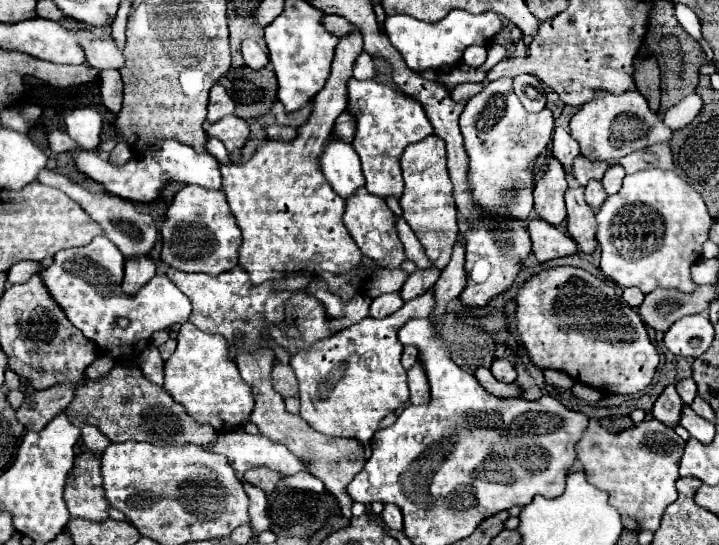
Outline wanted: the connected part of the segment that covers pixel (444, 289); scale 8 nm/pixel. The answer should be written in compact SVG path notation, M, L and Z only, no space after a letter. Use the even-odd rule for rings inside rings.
M458 234L452 258L450 258L448 266L442 270L442 274L434 286L436 306L432 310L432 316L436 320L444 314L448 300L458 298L462 294L462 290L466 288L466 272L464 272L464 260L462 258L464 258L464 244L462 244L462 236Z

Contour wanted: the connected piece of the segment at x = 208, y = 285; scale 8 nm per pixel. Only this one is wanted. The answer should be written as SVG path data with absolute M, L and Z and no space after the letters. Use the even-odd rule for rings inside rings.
M236 266L228 272L222 272L218 276L208 274L186 274L176 268L170 268L166 276L190 298L192 302L192 314L190 322L196 324L202 332L210 334L222 334L230 344L236 340L236 332L244 334L244 342L248 348L264 346L262 332L268 324L276 324L278 320L284 320L284 300L288 300L290 292L274 292L272 282L264 282L260 286L252 286L248 280L248 274Z

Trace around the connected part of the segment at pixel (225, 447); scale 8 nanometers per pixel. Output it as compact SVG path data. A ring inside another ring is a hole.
M224 432L208 446L208 450L226 456L228 464L238 470L238 474L244 474L252 466L268 466L282 476L306 470L302 460L288 452L284 444L272 442L262 434L252 436L246 432Z

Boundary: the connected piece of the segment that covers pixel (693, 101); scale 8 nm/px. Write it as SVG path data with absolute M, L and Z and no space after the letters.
M698 94L684 96L684 100L676 102L676 104L662 116L662 120L664 120L664 124L668 124L668 128L678 130L678 128L690 124L690 122L696 118L696 114L700 112L700 108L702 108L702 100L700 100Z

